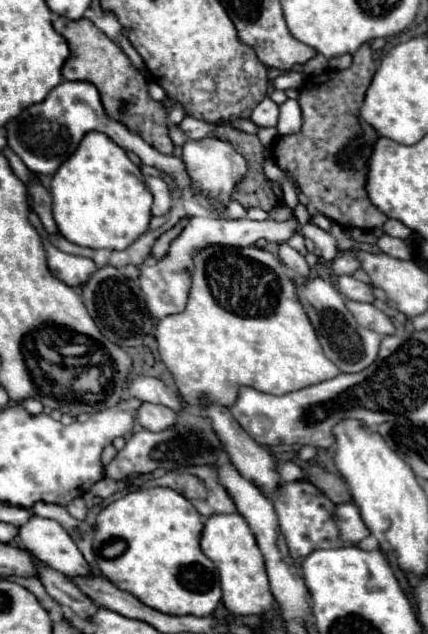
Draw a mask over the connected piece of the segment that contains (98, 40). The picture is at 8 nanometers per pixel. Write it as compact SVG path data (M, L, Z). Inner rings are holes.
M58 16L54 20L54 28L60 36L66 38L72 54L62 68L62 76L66 80L86 80L94 84L100 92L102 106L110 120L122 122L130 132L142 136L142 140L156 148L158 152L172 154L174 144L168 138L168 112L162 108L160 102L150 98L146 78L132 66L122 48L86 18L68 20Z

